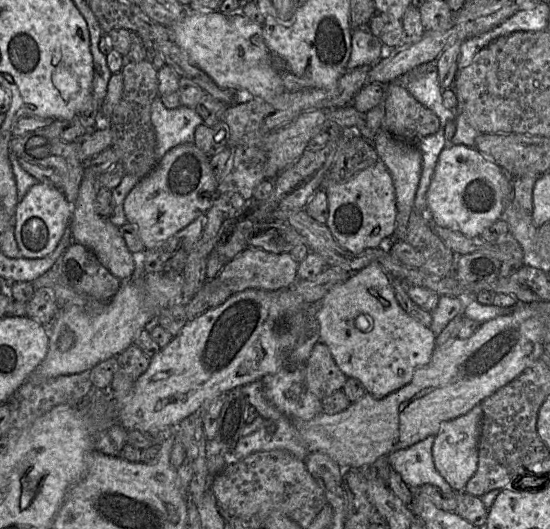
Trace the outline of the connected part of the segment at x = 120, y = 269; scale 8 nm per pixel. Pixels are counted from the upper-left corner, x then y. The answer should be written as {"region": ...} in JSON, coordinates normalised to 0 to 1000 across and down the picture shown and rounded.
{"region":[[[156,318],[153,331],[145,348],[142,372],[136,382],[127,382],[136,386],[136,397],[131,412],[131,452],[135,459],[144,459],[164,471],[180,490],[180,493],[216,529],[233,531],[242,520],[245,509],[245,495],[242,488],[242,478],[233,471],[225,450],[218,442],[216,429],[202,422],[202,418],[180,406],[175,399],[175,369],[180,355],[178,336],[171,325]]]}

